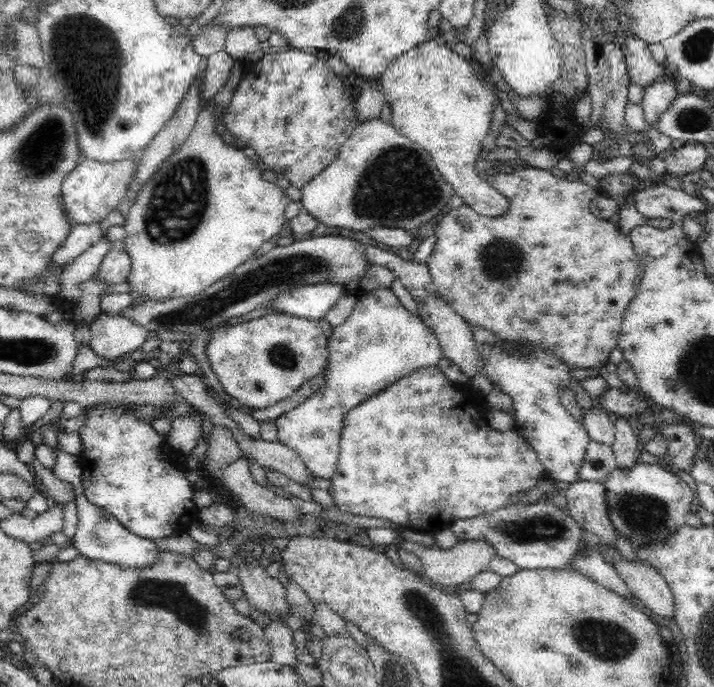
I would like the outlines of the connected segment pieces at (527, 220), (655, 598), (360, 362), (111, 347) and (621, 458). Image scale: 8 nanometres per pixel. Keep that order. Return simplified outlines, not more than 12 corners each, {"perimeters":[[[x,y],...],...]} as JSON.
{"perimeters":[[[489,173],[443,214],[431,292],[576,369],[617,348],[644,263],[580,178]],[[623,559],[614,568],[650,612],[674,620],[674,595],[657,570]],[[390,288],[327,342],[326,380],[277,441],[332,481],[346,414],[420,368],[434,333]],[[100,313],[89,346],[111,361],[140,348],[148,330]],[[614,417],[611,447],[618,469],[636,464],[637,438],[626,417]]]}

